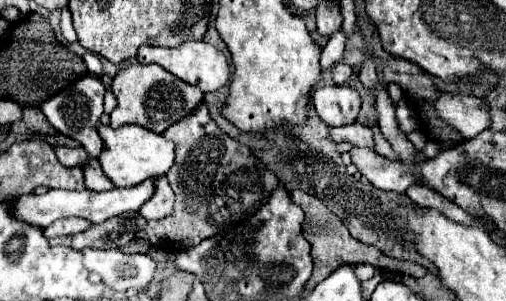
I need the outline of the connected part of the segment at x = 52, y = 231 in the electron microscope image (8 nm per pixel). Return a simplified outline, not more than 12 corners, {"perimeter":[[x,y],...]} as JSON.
{"perimeter":[[79,217],[55,221],[43,231],[47,239],[77,235],[91,227]]}

